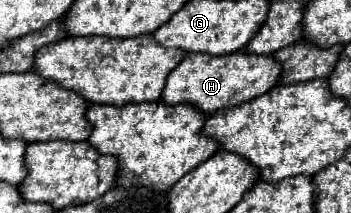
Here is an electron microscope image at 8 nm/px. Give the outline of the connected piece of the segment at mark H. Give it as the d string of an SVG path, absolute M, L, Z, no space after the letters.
M244 50L212 56L212 54L186 54L176 70L170 72L168 82L162 92L162 100L168 104L182 104L190 102L200 108L204 114L212 114L220 108L230 108L244 104L270 88L276 86L276 76L280 76L280 64L272 60L272 56L256 56Z

